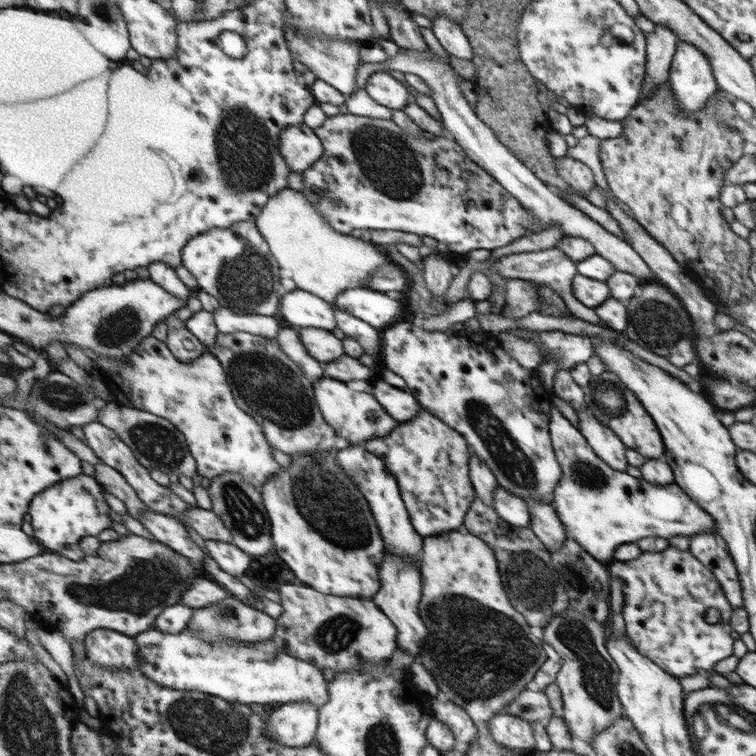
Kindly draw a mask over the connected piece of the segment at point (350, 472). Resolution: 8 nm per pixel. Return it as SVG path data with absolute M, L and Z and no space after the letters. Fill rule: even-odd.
M348 446L337 451L336 460L343 467L348 477L356 482L356 486L363 491L364 497L370 503L372 514L375 515L376 522L380 524L380 532L384 534L384 542L388 553L400 554L404 558L414 560L416 554L422 550L421 534L414 530L414 524L411 522L411 513L402 500L400 488L396 484L396 478L389 473L380 458L368 452L364 446Z

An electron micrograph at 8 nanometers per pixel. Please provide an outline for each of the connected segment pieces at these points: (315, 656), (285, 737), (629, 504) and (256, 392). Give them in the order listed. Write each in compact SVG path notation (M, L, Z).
M284 584L280 592L286 612L278 620L279 629L274 639L296 658L315 663L321 671L331 668L336 673L342 673L368 663L384 663L380 660L390 658L394 652L396 627L373 599L324 596L314 588L296 584Z
M302 701L286 703L283 706L284 708L270 715L269 732L272 739L291 747L304 747L314 742L319 708Z
M555 406L551 409L550 434L556 454L563 466L563 476L556 485L553 502L566 530L568 539L575 540L600 562L614 558L619 546L635 543L646 537L696 536L696 533L716 531L716 520L696 504L696 501L678 484L652 484L643 478L635 478L626 471L608 466L595 453L587 436Z
M220 332L218 343L208 352L223 363L239 405L255 415L272 446L291 456L336 448L338 434L316 406L311 379L304 376L302 368L283 350L278 339L245 332Z

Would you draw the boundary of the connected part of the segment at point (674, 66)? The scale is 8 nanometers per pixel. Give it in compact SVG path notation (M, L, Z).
M679 42L670 67L668 82L671 83L672 91L675 92L676 103L686 113L700 112L707 106L708 100L720 90L716 82L710 59L692 43Z

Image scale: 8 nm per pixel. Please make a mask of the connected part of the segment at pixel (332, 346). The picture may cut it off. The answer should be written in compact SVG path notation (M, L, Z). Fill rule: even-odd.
M300 328L304 347L314 359L320 362L332 362L344 356L342 340L337 338L332 331L318 328Z

